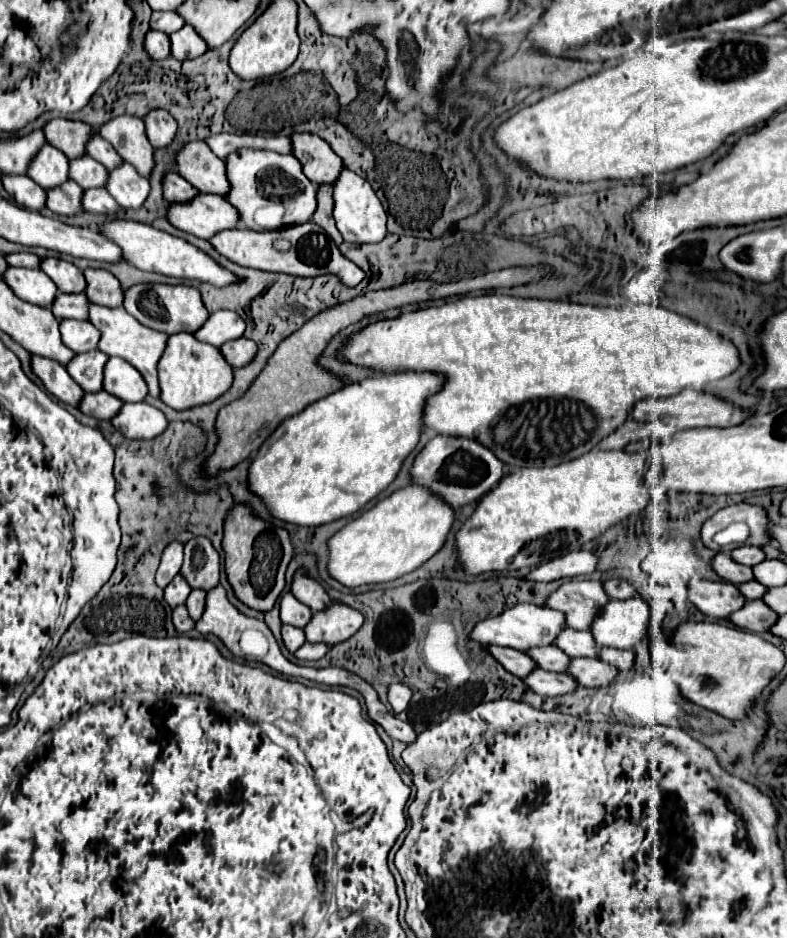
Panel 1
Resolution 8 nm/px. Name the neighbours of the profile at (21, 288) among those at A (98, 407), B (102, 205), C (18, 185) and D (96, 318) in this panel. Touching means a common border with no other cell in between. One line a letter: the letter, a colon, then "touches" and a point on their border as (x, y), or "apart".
A: apart
B: apart
C: apart
D: apart

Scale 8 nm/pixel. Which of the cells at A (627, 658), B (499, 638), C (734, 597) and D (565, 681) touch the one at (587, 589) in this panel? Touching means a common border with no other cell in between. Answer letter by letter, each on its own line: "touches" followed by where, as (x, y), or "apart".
A: apart
B: touches (559, 610)
C: apart
D: apart

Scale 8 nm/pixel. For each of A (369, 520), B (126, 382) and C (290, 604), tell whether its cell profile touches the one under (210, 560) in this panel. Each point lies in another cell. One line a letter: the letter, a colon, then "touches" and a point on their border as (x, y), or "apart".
A: apart
B: apart
C: apart

